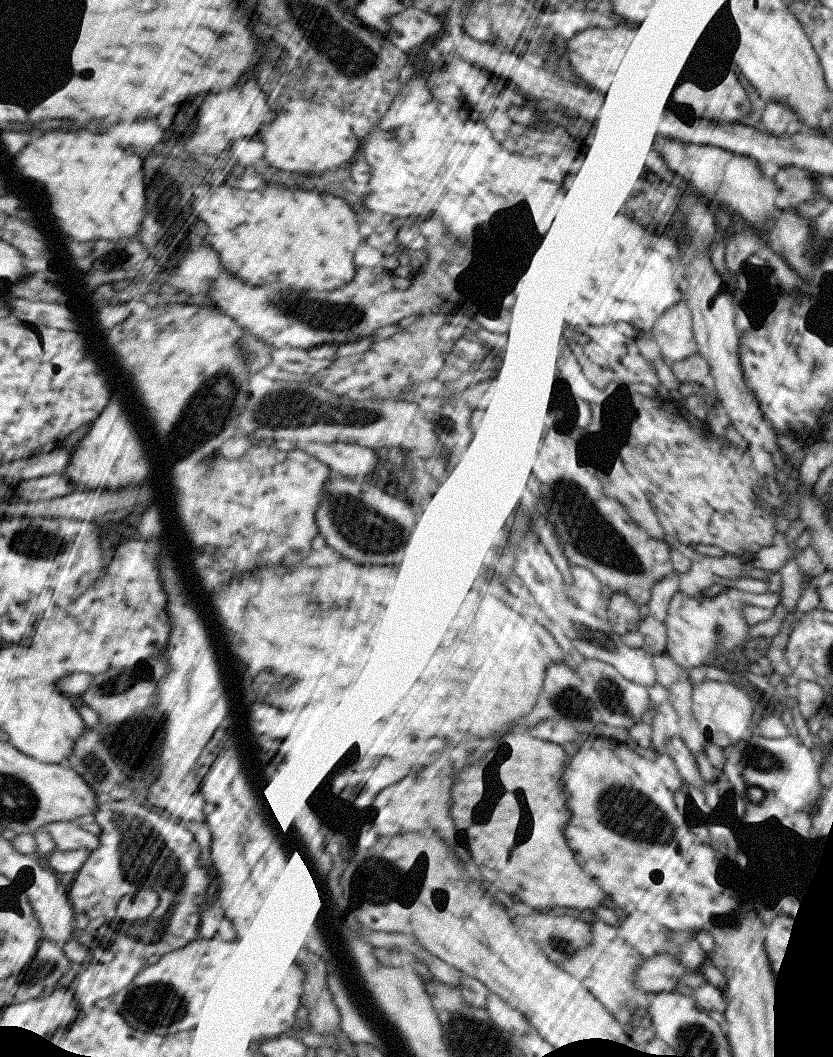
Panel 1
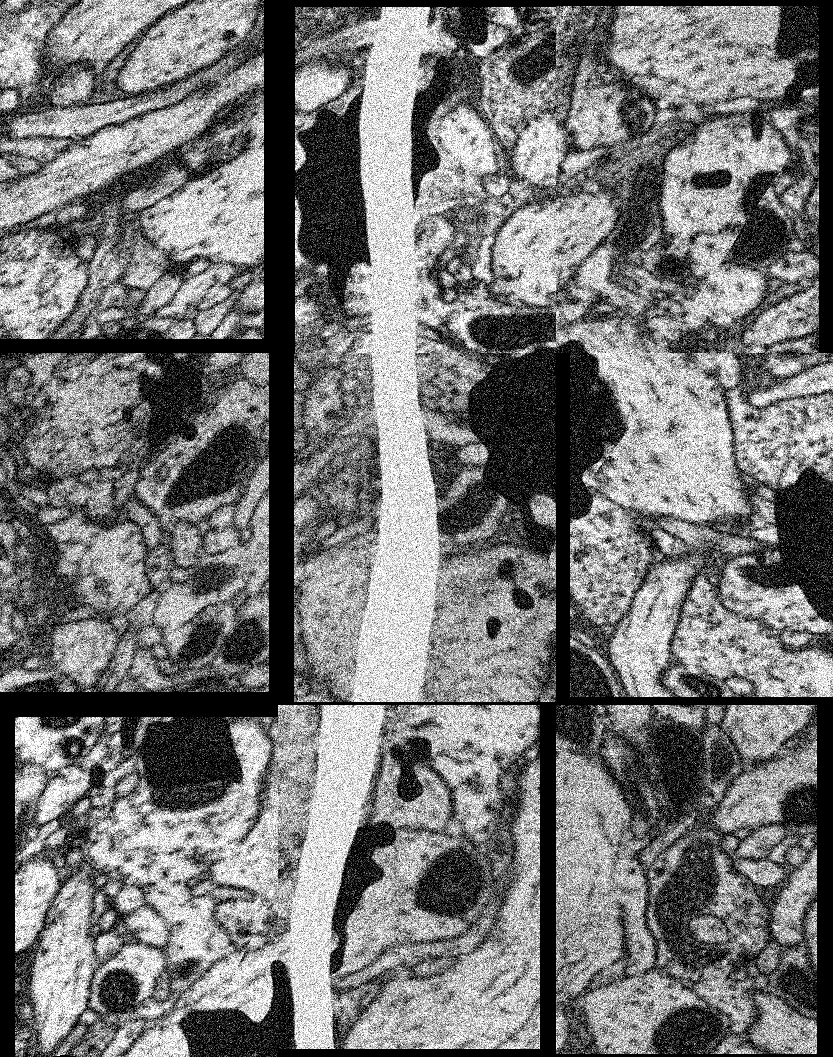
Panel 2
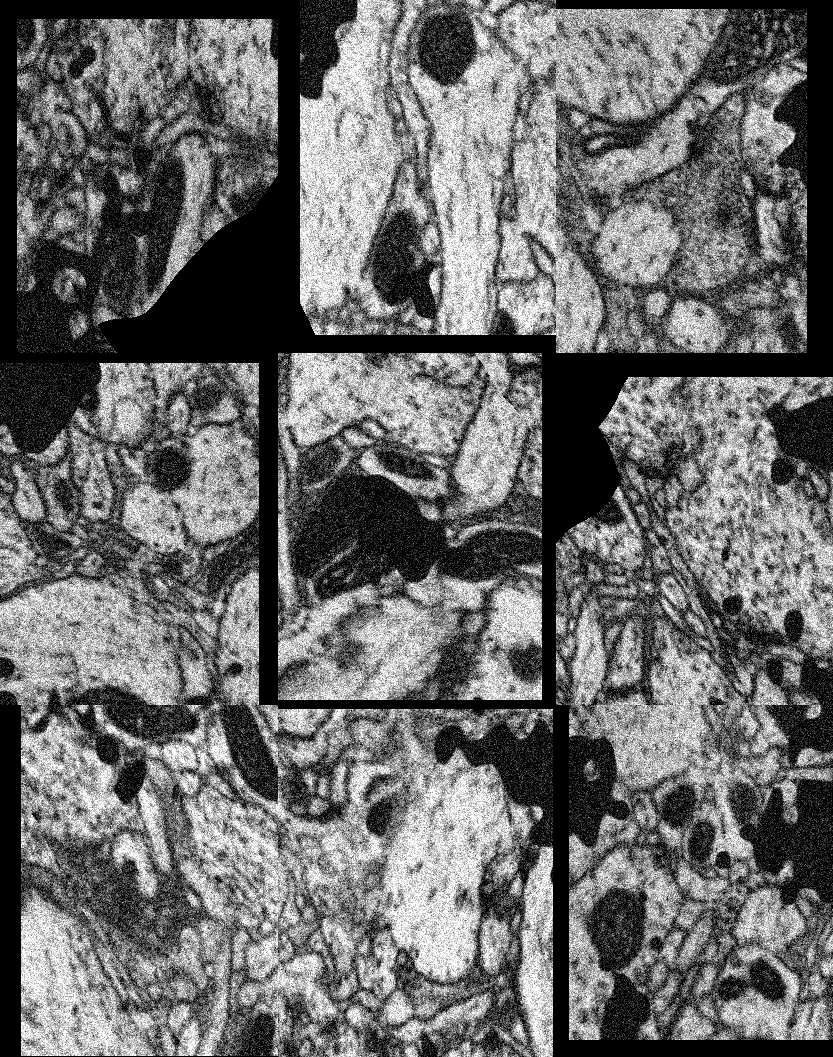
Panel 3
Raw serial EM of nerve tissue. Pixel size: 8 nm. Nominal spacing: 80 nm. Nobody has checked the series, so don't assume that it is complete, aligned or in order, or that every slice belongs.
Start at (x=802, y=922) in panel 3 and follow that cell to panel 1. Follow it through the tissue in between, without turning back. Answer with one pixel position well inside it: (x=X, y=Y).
(x=727, y=714)

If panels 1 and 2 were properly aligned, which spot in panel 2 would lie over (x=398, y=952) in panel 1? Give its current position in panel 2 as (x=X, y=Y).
(x=412, y=967)

